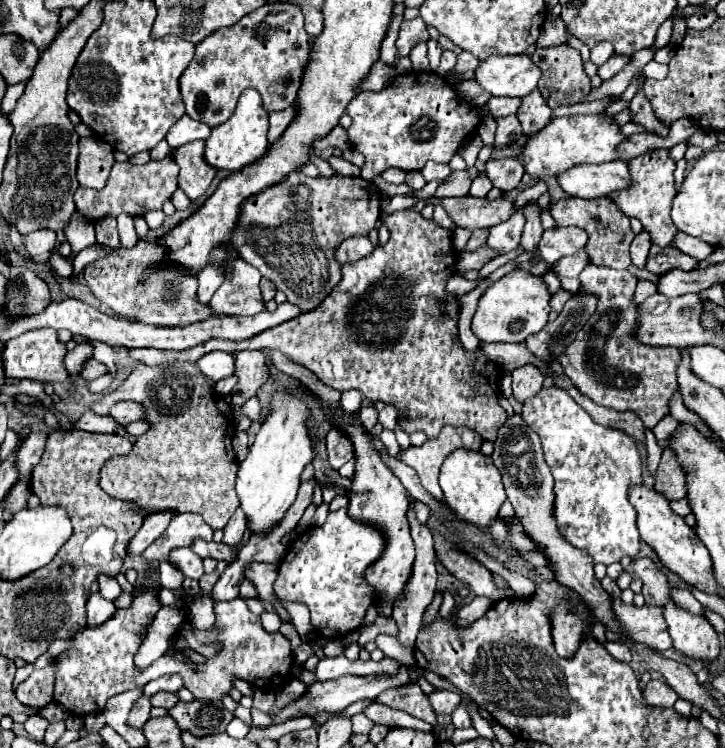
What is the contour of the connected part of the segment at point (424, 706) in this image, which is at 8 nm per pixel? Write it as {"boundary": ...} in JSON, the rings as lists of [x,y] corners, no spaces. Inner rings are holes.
{"boundary":[[[414,682],[398,686],[398,688],[384,690],[376,698],[376,702],[382,702],[382,704],[394,708],[394,710],[404,710],[410,716],[416,716],[416,718],[436,726],[436,714],[434,714],[432,706],[430,706],[428,694],[422,692],[422,688],[418,684],[414,684]]]}

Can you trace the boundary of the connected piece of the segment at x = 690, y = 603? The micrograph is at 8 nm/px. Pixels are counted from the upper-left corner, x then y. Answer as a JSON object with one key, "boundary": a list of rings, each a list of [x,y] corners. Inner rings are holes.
{"boundary":[[[672,588],[672,598],[676,604],[684,606],[686,610],[692,610],[694,614],[704,614],[704,608],[700,606],[700,602],[692,596],[690,590],[680,590],[680,588]]]}

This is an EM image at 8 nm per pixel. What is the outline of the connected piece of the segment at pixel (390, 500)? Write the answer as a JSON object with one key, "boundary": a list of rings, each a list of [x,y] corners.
{"boundary":[[[356,416],[354,426],[346,426],[344,420],[334,420],[336,426],[340,426],[352,440],[354,444],[354,454],[356,454],[356,472],[352,480],[352,490],[348,494],[350,506],[348,514],[356,522],[368,522],[376,526],[382,536],[384,536],[384,552],[382,556],[372,562],[364,578],[366,582],[374,588],[374,592],[380,596],[380,600],[390,600],[396,602],[404,590],[404,586],[410,582],[412,576],[412,566],[414,566],[414,540],[410,536],[410,522],[408,522],[408,510],[410,510],[410,496],[406,488],[400,484],[400,480],[392,474],[392,470],[380,460],[378,452],[372,448],[368,438],[364,436],[362,428],[358,426],[360,420]]]}

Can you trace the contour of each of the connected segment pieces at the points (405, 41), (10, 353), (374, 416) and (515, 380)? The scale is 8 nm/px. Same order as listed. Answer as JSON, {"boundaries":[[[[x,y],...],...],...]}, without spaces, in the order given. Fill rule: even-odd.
{"boundaries":[[[[420,16],[416,18],[404,18],[400,24],[400,32],[398,32],[398,40],[396,40],[396,48],[398,48],[398,56],[408,56],[410,50],[422,42],[422,40],[430,40],[428,28],[422,22]]],[[[40,328],[40,330],[24,332],[22,336],[6,342],[6,348],[4,348],[6,378],[20,378],[20,380],[22,378],[32,378],[32,380],[50,378],[50,382],[60,382],[66,386],[68,392],[74,392],[76,386],[72,382],[72,376],[64,368],[64,356],[66,356],[66,344],[58,340],[56,330]]],[[[364,406],[364,408],[360,408],[360,420],[362,420],[362,424],[370,430],[370,428],[378,422],[378,410],[376,410],[374,406]]],[[[524,364],[512,372],[512,392],[514,398],[524,402],[526,398],[532,398],[540,392],[544,382],[544,374],[534,364]]]]}

